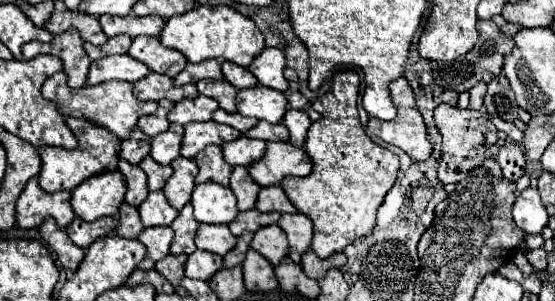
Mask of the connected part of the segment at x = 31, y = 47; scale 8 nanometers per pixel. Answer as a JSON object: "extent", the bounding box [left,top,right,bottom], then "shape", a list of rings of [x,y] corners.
{"extent":[23,29,91,89],"shape":[[[69,29],[61,35],[57,35],[51,43],[29,41],[23,47],[23,57],[25,59],[33,59],[41,53],[57,55],[63,61],[63,71],[69,77],[69,87],[79,89],[87,83],[87,73],[89,73],[89,67],[91,67],[91,59],[89,59],[89,55],[85,55],[83,41],[81,41],[77,29]]]}

